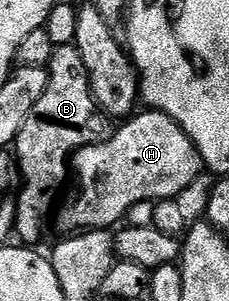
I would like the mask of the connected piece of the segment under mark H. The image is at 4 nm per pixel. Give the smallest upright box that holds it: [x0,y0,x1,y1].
[61,109,203,232]

